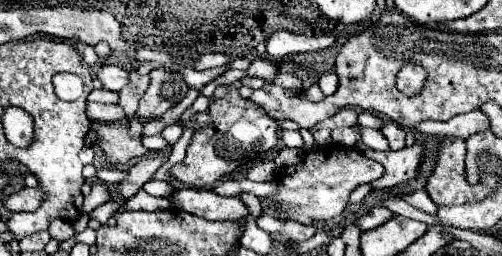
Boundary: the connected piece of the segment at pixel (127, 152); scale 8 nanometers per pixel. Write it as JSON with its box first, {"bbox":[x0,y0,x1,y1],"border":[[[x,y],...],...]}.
{"bbox":[98,119,148,167],"border":[[[122,119],[110,127],[102,125],[102,127],[98,127],[98,131],[102,137],[100,145],[102,145],[102,151],[106,155],[108,167],[126,165],[130,159],[142,157],[148,153],[148,149],[140,143],[140,139],[132,139],[128,135],[126,119]]]}

